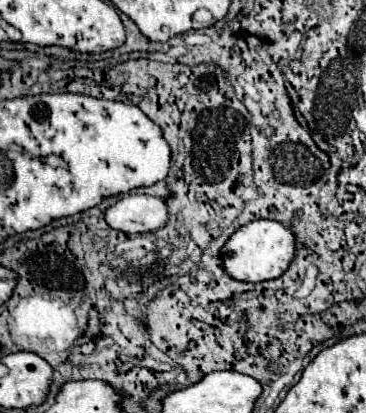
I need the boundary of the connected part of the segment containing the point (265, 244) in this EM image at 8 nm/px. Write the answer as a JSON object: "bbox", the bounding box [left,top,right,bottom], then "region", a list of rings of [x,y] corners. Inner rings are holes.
{"bbox":[221,220,295,282],"region":[[[253,220],[237,228],[221,248],[223,270],[239,282],[263,282],[279,278],[295,256],[295,236],[275,220]]]}

